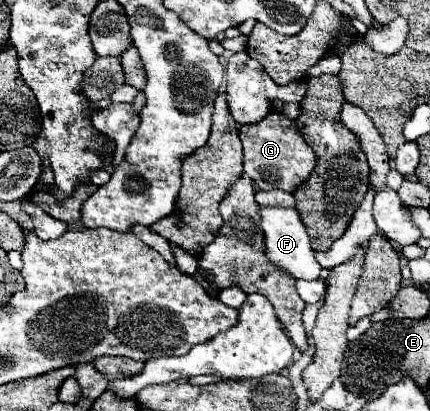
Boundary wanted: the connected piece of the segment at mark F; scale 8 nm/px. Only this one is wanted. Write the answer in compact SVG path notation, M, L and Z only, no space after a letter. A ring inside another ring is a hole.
M260 206L260 228L264 232L264 246L268 260L280 268L280 272L292 276L292 278L304 278L304 280L316 280L320 276L322 266L314 258L314 250L310 246L306 228L294 208L272 208L272 206Z

